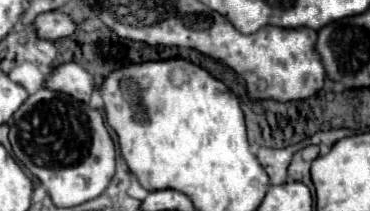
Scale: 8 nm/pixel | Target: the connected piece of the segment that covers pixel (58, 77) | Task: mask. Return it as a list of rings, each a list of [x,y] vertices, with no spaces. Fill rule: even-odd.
[[[69,62],[69,64],[61,64],[59,68],[55,68],[51,78],[45,82],[45,86],[51,90],[69,94],[75,100],[81,100],[87,104],[91,98],[91,92],[95,90],[95,78],[91,72],[87,72],[79,64]]]

